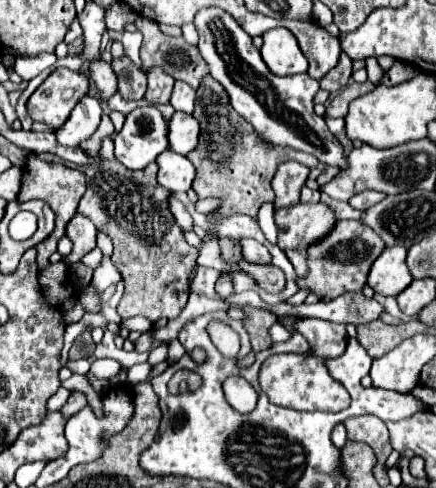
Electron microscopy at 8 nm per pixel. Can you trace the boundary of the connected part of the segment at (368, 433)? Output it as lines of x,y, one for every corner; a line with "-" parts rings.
365,414
357,418
347,418
343,424
347,428
349,440
359,440
359,442
369,444
375,450
379,464
385,464
393,448
389,444
389,434
383,420
379,420
377,416

